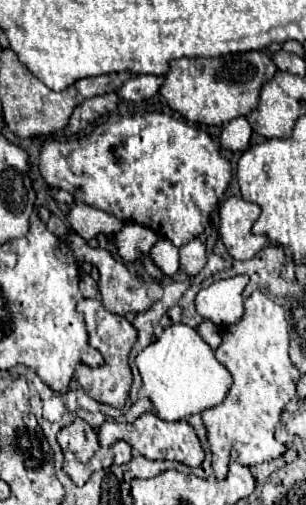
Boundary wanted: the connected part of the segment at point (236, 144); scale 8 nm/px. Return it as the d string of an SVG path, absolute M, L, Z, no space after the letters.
M244 116L234 118L226 124L226 128L220 134L220 148L228 148L228 150L246 150L248 142L250 142L250 124L246 122Z

